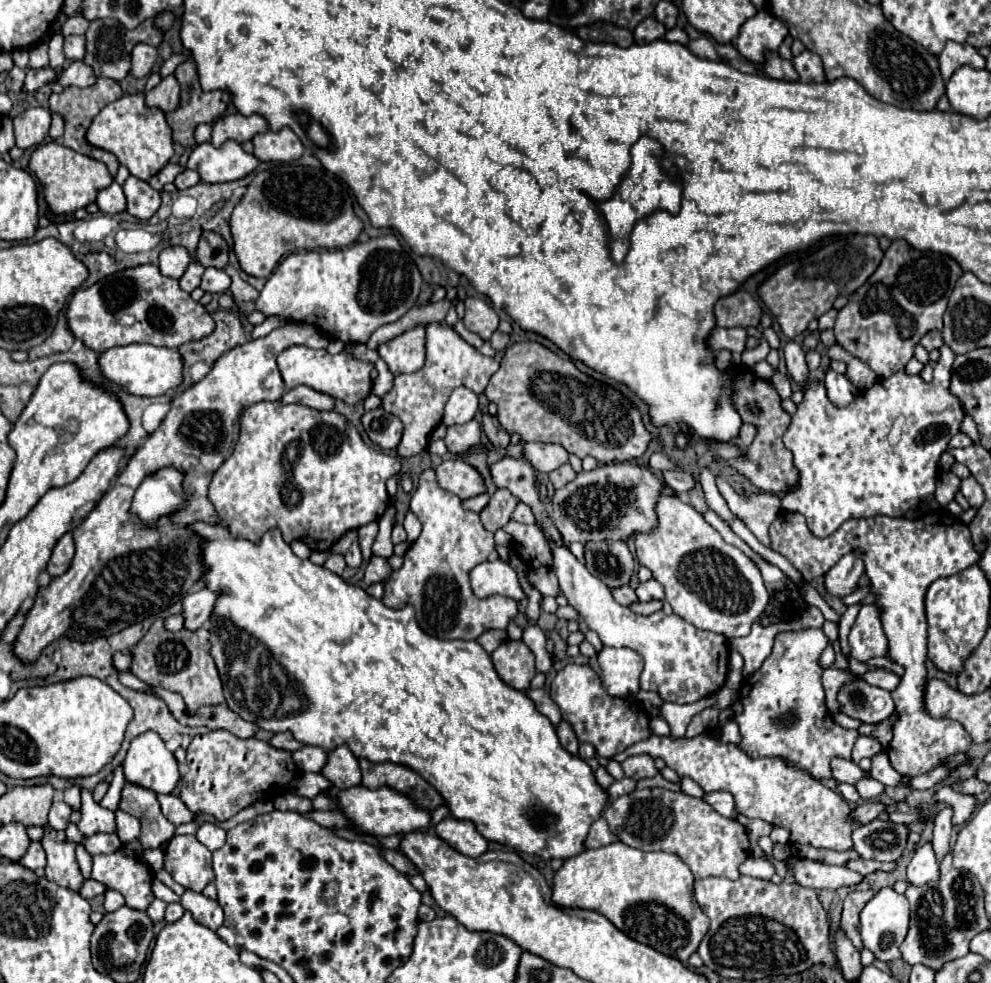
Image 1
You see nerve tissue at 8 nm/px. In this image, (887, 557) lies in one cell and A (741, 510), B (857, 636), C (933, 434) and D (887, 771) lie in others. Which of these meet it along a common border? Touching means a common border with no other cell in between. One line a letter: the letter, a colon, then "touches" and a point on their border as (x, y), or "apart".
A: touches (768, 527)
B: touches (882, 627)
C: touches (841, 525)
D: touches (890, 763)

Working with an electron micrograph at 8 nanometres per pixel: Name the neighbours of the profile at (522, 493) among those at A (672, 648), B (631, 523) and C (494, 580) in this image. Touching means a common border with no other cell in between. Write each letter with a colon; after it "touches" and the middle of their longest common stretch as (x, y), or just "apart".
A: touches (553, 537)
B: touches (556, 527)
C: apart

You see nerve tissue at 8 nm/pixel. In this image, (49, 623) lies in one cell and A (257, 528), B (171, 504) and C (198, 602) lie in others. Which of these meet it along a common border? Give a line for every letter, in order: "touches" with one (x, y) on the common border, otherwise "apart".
A: touches (230, 455)
B: touches (165, 513)
C: touches (190, 590)

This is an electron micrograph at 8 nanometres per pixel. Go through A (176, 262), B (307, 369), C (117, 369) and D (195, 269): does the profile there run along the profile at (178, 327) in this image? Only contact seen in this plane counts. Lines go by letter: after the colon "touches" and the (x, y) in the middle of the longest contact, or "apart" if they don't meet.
A: touches (166, 275)
B: apart
C: touches (138, 342)
D: touches (181, 287)

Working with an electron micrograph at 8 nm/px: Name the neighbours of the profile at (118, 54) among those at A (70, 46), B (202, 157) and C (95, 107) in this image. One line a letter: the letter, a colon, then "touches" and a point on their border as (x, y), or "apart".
A: touches (85, 47)
B: apart
C: touches (108, 77)

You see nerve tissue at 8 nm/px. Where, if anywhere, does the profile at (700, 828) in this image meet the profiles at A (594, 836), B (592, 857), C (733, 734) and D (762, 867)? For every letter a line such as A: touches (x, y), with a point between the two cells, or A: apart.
A: touches (610, 828)
B: touches (662, 851)
C: apart
D: touches (740, 864)

